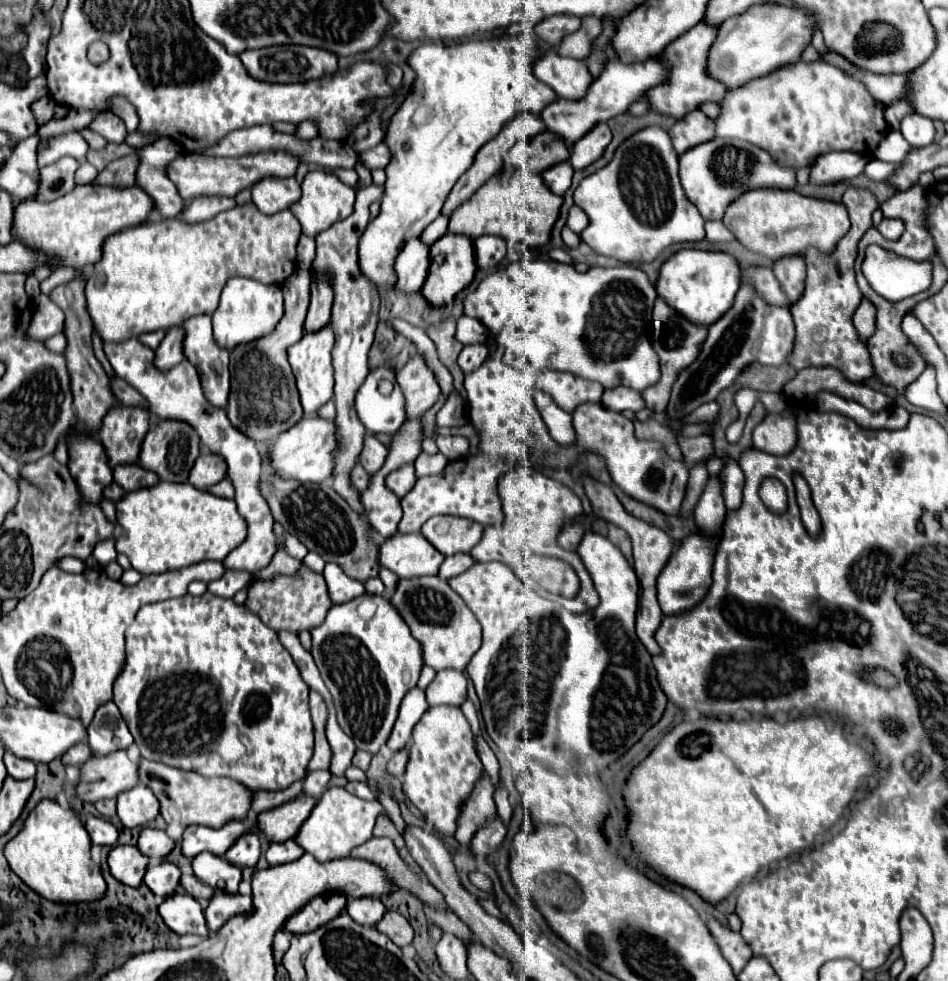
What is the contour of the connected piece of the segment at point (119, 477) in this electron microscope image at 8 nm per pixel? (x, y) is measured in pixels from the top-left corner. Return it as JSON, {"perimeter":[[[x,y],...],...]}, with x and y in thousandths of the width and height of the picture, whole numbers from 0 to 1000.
{"perimeter":[[[148,472],[139,474],[122,474],[120,476],[120,490],[131,496],[131,501],[143,501],[148,496],[160,496],[169,490],[167,482],[152,478]]]}

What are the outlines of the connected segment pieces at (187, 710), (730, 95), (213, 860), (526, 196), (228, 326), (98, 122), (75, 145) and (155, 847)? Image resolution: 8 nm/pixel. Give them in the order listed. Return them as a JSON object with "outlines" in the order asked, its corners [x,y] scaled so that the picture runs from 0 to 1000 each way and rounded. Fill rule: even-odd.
{"outlines":[[[[215,604],[211,609],[192,607],[152,617],[133,643],[133,678],[120,696],[120,704],[120,717],[139,745],[141,757],[150,772],[158,776],[200,786],[215,786],[219,790],[230,788],[245,792],[268,806],[295,806],[321,792],[323,780],[329,772],[331,745],[325,723],[325,700],[316,692],[314,680],[295,657],[291,643],[281,639],[272,627],[262,623],[257,617],[249,617],[245,611]],[[154,662],[167,666],[165,682],[158,680],[154,684]],[[241,739],[251,739],[253,753],[262,764],[259,772],[247,780],[236,778],[236,788],[228,786],[228,782],[224,786],[207,782],[205,774],[213,770],[213,764]]],[[[840,62],[833,66],[825,66],[819,72],[793,81],[776,91],[766,93],[766,97],[757,103],[759,117],[753,121],[755,125],[755,140],[770,140],[770,142],[785,142],[793,148],[804,150],[810,154],[821,168],[835,170],[835,172],[848,172],[854,170],[854,166],[876,154],[901,154],[901,156],[918,156],[922,140],[935,140],[939,134],[939,125],[935,123],[935,107],[924,103],[914,87],[895,74],[886,72],[884,68],[878,68],[869,62]]],[[[211,870],[203,876],[203,886],[205,892],[219,900],[226,908],[236,908],[236,910],[251,910],[251,900],[255,896],[253,884],[241,880],[232,872],[224,870]]],[[[546,174],[542,178],[527,178],[511,187],[498,203],[485,209],[473,229],[475,238],[492,240],[496,244],[504,244],[508,240],[523,240],[532,246],[553,248],[557,252],[574,252],[580,248],[582,229],[589,223],[593,209],[593,201],[582,199],[574,187],[570,187],[570,178],[561,178],[555,174]]],[[[245,282],[232,303],[232,311],[228,319],[224,321],[226,329],[226,344],[230,352],[245,356],[253,350],[264,350],[266,346],[272,346],[274,341],[281,341],[291,333],[295,327],[300,315],[297,315],[297,293],[291,288],[272,288],[270,284],[262,282]]],[[[116,113],[101,117],[99,123],[91,131],[108,138],[110,142],[114,142],[118,146],[129,146],[133,142],[133,138],[135,138],[131,123],[124,117],[116,115]]],[[[80,134],[68,136],[68,138],[61,138],[61,140],[55,140],[53,148],[46,154],[42,154],[40,170],[55,168],[65,160],[78,160],[80,164],[86,166],[86,164],[91,164],[93,154],[95,154],[95,148],[84,136],[80,136]]],[[[152,843],[146,853],[146,865],[158,876],[175,874],[184,863],[184,857],[171,845],[156,845]]]]}

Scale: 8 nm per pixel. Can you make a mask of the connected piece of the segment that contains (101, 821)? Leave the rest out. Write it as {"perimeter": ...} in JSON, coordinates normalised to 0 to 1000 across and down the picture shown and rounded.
{"perimeter":[[[93,833],[89,841],[97,861],[120,861],[124,857],[124,845],[110,833]]]}

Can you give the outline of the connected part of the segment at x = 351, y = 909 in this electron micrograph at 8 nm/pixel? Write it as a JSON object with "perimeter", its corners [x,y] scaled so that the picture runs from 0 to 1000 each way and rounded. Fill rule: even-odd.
{"perimeter":[[[373,916],[365,923],[367,927],[367,933],[380,941],[380,943],[397,943],[405,931],[407,931],[407,925],[403,923],[401,916]]]}

